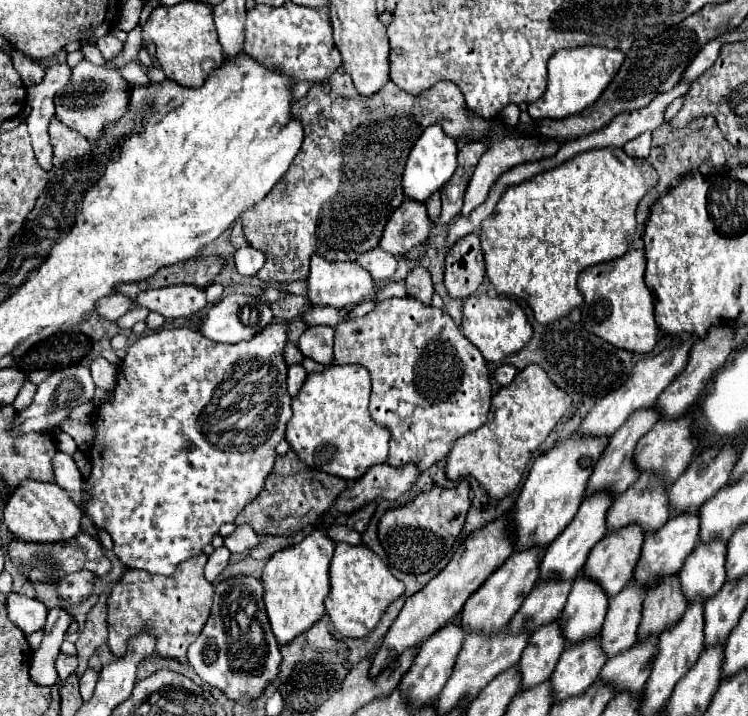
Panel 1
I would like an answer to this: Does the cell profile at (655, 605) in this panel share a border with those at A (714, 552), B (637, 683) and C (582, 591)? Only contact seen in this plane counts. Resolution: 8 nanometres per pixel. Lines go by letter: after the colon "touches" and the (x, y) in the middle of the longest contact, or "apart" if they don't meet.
A: touches (682, 588)
B: touches (648, 635)
C: apart

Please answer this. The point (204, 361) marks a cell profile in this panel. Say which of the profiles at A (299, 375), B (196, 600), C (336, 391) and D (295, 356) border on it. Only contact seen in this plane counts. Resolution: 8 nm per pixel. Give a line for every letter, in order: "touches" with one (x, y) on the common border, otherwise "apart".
A: touches (286, 383)
B: touches (164, 574)
C: touches (288, 419)
D: touches (283, 356)

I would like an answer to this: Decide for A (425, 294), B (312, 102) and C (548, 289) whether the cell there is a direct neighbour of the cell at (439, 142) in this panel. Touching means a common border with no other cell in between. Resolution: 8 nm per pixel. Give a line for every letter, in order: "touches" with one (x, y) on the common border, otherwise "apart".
A: apart
B: touches (412, 147)
C: apart

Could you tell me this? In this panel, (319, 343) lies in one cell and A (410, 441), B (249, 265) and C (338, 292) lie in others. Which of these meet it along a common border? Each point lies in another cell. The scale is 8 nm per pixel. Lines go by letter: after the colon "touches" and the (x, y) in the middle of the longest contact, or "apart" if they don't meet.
A: touches (333, 345)
B: apart
C: apart

